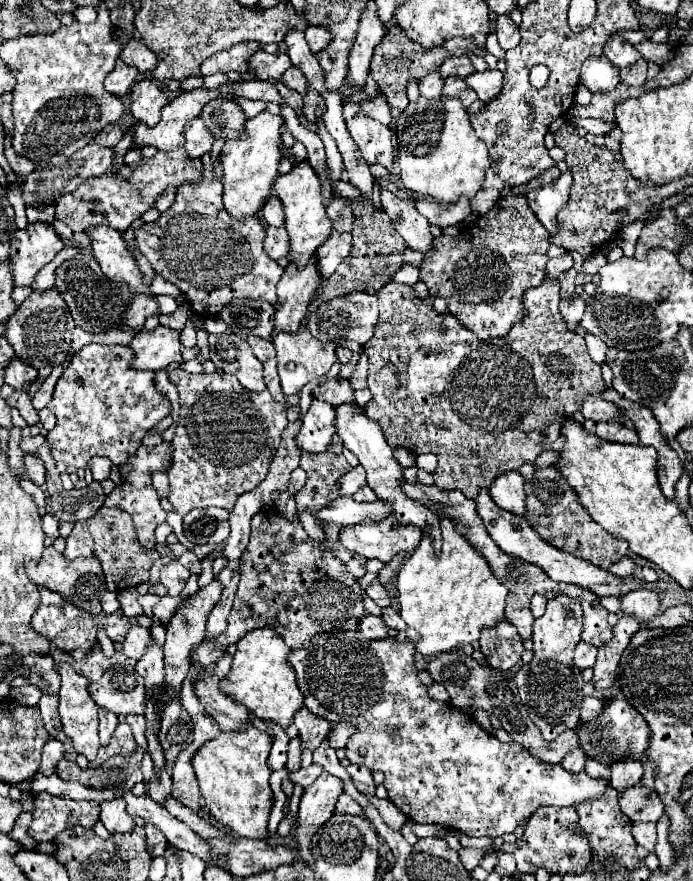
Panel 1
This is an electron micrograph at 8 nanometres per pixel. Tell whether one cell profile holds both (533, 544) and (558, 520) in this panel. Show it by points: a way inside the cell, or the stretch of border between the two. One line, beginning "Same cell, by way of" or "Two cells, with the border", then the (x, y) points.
Two cells, with the border (524, 517), (527, 523), (531, 524), (533, 531), (536, 531), (538, 536), (548, 541), (548, 544), (553, 544), (554, 548), (569, 552), (592, 564)

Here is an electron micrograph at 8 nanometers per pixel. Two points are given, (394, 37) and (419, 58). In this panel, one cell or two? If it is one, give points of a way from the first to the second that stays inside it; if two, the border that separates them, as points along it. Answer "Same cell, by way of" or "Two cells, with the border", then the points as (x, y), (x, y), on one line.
Same cell, by way of (407, 50)

